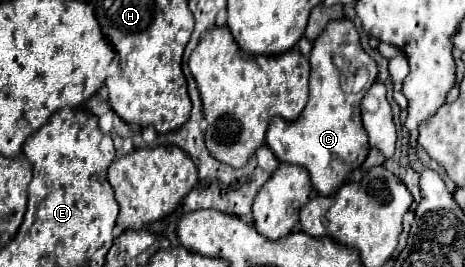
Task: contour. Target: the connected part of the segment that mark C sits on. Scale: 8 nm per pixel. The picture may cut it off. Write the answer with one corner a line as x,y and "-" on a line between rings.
349,18
333,20
313,42
313,50
309,56
311,64
311,80
309,80
309,102
297,122
287,122
281,118
273,118
267,130
265,144
273,150
273,154
287,164
303,166
313,180
313,188
321,194
333,194
341,188
341,180
363,164
369,154
367,134
361,124
361,98
363,96
347,96
339,90
341,68
351,60
359,60
369,70
369,86
377,80
377,64
375,60
361,48
359,34
355,24

